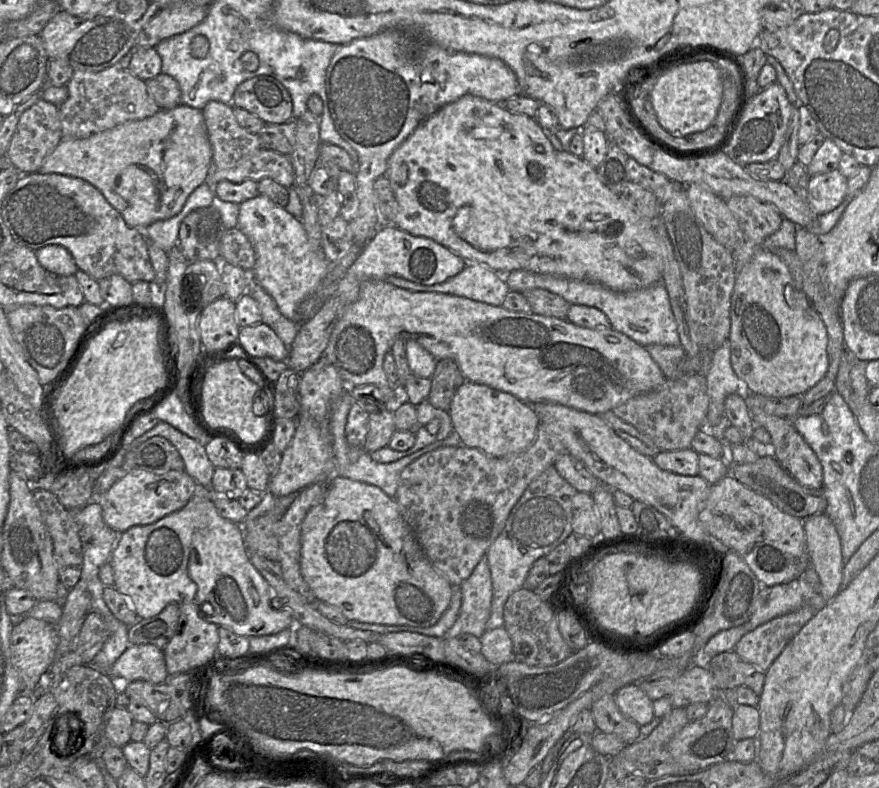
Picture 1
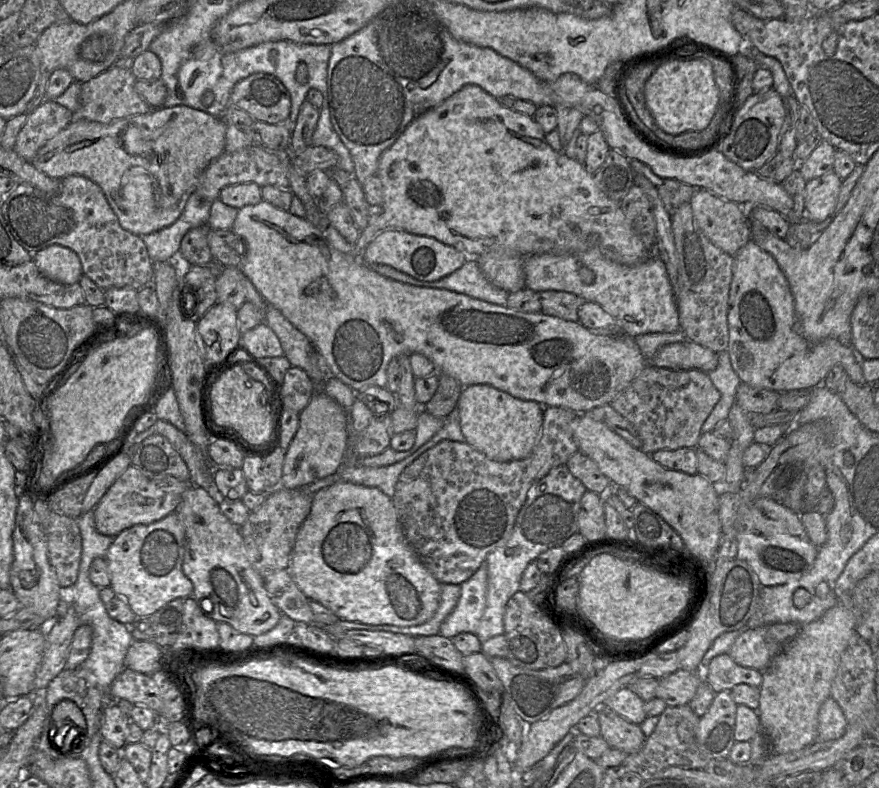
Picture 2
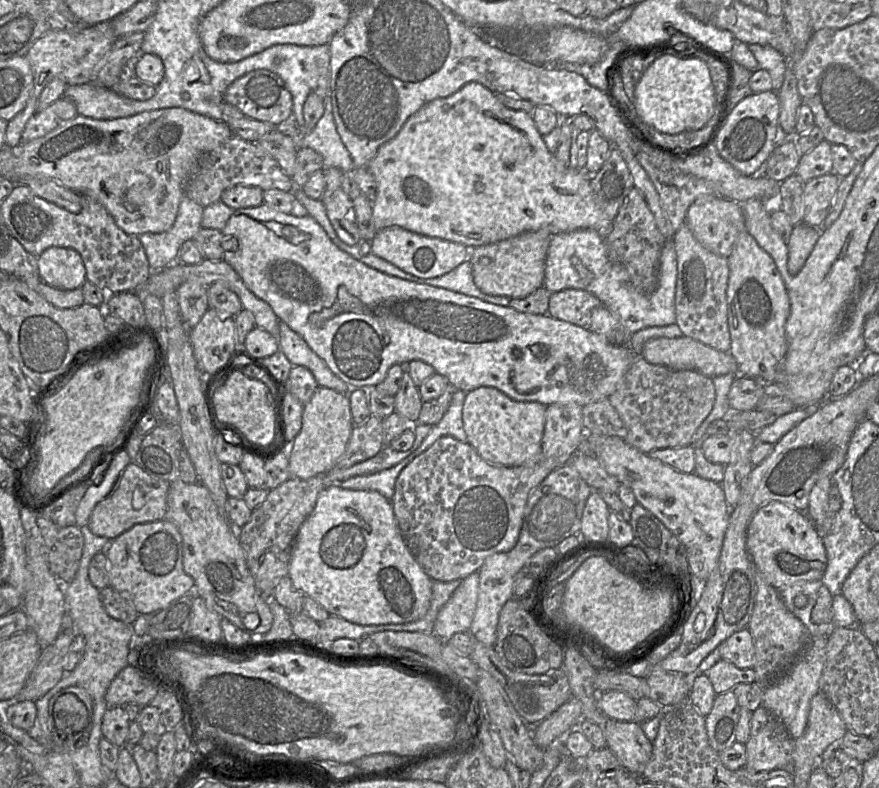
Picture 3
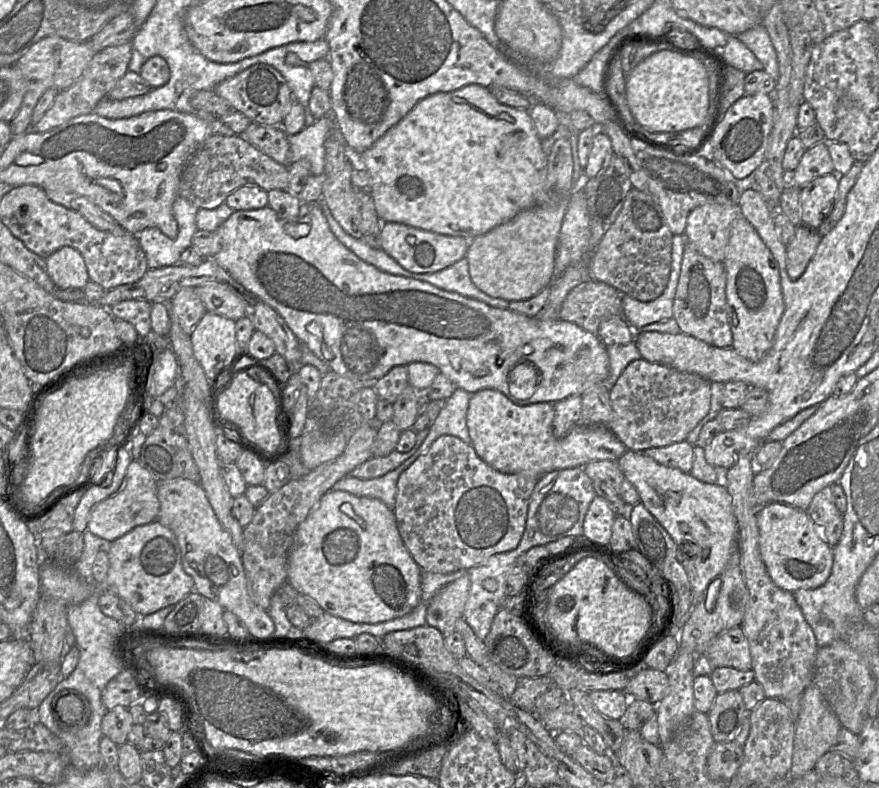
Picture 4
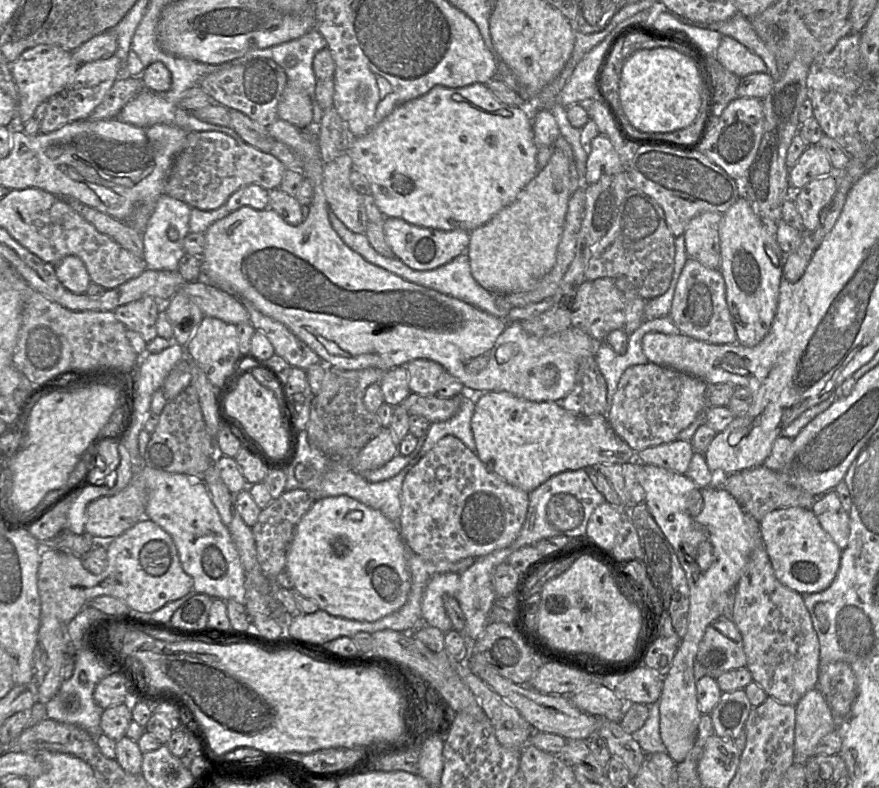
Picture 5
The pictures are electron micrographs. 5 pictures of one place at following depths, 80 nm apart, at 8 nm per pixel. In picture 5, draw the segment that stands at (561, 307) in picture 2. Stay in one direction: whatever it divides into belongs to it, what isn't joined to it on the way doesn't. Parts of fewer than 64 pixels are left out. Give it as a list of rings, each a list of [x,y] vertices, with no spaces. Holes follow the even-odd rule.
[[[604,277],[584,280],[576,289],[571,305],[571,323],[597,341],[604,341],[613,330],[623,330],[628,335],[645,322],[644,307],[650,299],[640,296],[634,285],[625,277]]]

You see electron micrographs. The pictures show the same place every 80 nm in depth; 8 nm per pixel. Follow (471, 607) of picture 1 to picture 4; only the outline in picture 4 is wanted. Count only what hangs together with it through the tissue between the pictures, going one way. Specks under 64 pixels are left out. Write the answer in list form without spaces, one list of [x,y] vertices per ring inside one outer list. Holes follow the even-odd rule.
[[[469,571],[447,584],[431,599],[426,610],[426,625],[438,629],[444,637],[455,631],[455,623],[463,616],[469,596]]]

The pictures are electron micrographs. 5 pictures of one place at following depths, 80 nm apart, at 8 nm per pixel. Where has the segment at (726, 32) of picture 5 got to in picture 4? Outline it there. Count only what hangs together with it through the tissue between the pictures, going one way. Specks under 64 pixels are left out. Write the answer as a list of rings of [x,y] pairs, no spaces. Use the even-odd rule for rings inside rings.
[[[763,25],[755,26],[745,32],[742,32],[737,35],[729,35],[735,36],[738,40],[740,40],[762,63],[763,71],[765,71],[771,78],[777,82],[779,79],[779,67],[777,61],[776,51],[773,47],[771,39]]]

